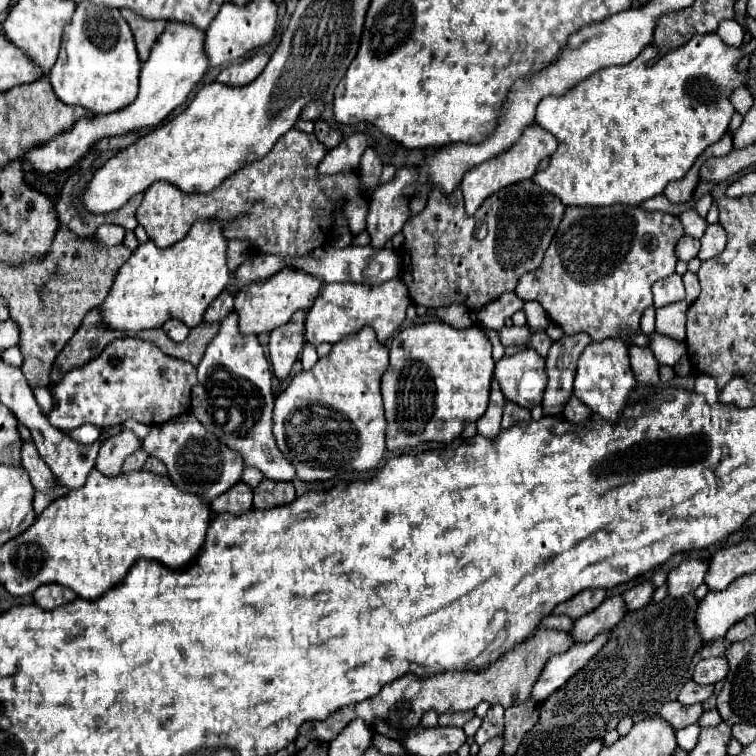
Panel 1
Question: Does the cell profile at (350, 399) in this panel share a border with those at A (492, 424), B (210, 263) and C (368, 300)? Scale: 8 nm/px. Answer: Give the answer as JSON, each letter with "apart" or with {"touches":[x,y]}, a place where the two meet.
{"A":"apart","B":"apart","C":{"touches":[360,330]}}

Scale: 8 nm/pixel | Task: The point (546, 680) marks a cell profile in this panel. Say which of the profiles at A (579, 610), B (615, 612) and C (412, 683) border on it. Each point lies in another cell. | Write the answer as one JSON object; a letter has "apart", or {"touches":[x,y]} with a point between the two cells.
{"A":"apart","B":{"touches":[592,639]},"C":{"touches":[544,666]}}

